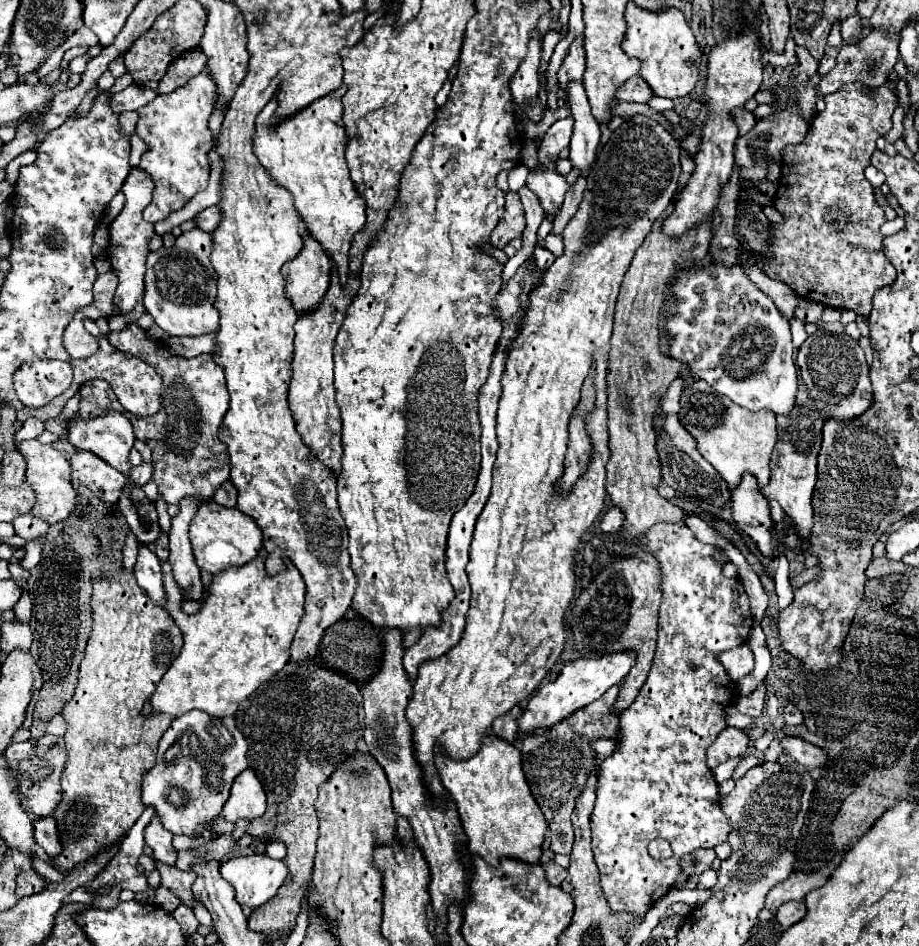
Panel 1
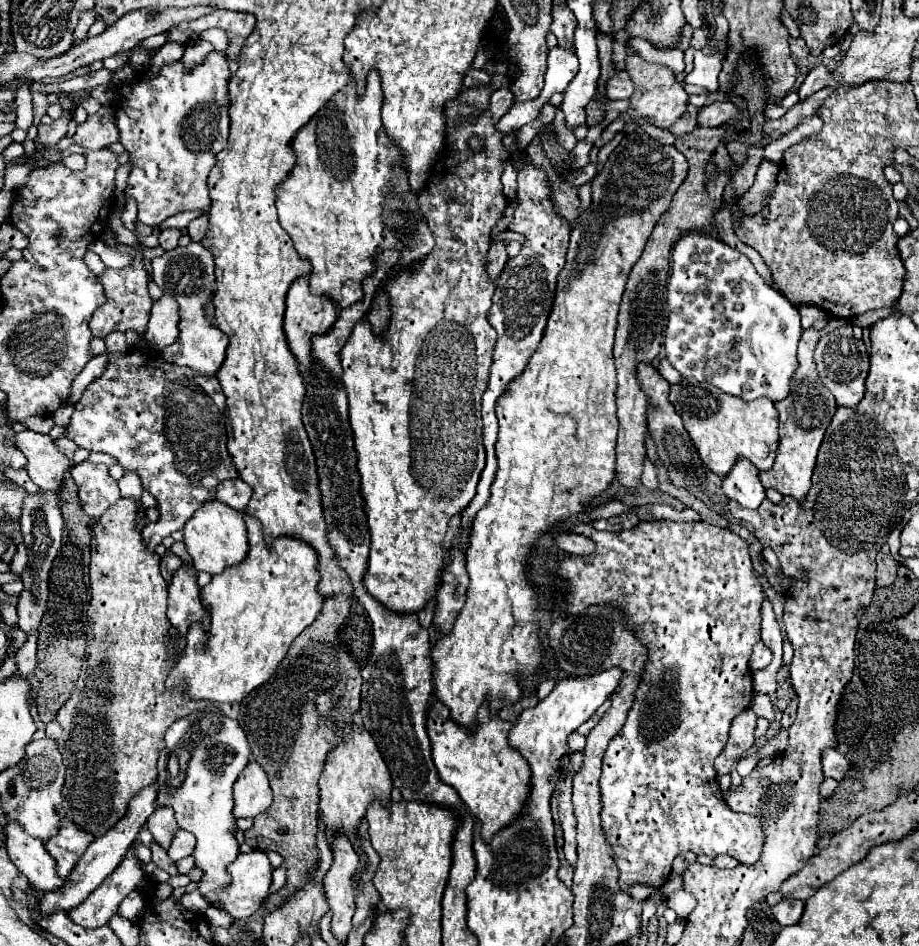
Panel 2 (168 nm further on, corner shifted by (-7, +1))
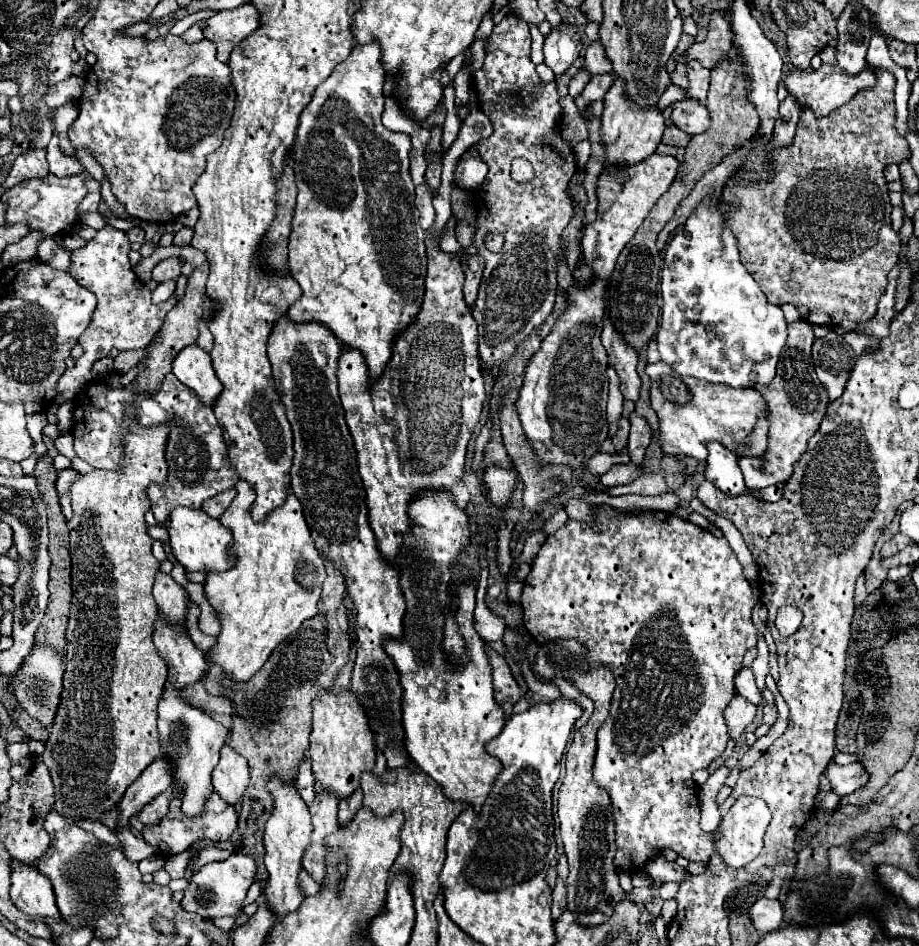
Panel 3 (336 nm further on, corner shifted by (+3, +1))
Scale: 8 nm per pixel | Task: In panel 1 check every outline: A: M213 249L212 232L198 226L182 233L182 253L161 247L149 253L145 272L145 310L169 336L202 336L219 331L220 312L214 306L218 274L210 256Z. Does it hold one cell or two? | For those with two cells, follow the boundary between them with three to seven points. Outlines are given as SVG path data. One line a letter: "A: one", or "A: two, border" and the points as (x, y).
A: one

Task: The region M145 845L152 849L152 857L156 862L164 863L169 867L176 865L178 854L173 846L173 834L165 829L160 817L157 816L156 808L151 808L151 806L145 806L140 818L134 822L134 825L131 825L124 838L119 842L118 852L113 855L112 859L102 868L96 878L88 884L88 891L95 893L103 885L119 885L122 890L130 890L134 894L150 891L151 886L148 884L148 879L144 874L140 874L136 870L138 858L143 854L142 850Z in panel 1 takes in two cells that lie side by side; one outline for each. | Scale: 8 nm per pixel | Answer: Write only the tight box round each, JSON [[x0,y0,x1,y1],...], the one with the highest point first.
[[88,806,157,893],[144,816,178,867]]

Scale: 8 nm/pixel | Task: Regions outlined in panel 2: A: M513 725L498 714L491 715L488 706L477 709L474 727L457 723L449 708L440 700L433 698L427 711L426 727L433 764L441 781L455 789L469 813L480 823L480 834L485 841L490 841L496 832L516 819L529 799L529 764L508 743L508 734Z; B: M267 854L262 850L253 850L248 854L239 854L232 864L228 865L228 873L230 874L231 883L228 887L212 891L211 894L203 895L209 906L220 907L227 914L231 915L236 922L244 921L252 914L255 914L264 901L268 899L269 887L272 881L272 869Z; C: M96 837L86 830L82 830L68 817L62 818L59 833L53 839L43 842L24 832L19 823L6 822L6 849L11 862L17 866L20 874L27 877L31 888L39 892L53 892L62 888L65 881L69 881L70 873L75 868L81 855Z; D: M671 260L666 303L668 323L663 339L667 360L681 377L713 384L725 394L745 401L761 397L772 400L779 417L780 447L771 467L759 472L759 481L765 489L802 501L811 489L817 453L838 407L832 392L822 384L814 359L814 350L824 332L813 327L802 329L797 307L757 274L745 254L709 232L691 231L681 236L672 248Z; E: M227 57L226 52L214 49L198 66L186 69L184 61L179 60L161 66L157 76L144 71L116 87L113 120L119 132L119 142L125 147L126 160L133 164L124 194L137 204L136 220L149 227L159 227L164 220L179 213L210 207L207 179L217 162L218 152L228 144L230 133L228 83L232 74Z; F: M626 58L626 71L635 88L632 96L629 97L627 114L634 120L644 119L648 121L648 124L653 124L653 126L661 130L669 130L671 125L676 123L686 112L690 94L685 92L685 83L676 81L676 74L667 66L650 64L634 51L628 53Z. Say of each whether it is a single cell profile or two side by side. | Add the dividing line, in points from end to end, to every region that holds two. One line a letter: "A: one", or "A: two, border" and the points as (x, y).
A: one
B: one
C: two, border (45, 843), (44, 848), (55, 861), (55, 871), (64, 881)
D: two, border (802, 329), (797, 344), (797, 365), (789, 380), (788, 393), (774, 403)
E: one
F: one

